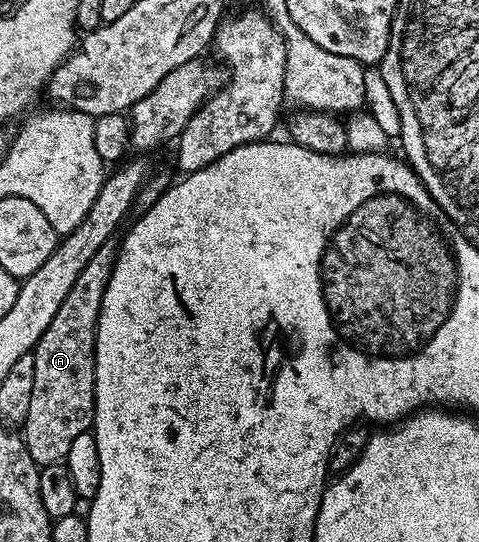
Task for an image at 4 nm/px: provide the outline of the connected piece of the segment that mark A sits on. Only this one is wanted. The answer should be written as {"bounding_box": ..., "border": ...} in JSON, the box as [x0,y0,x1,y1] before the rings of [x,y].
{"bounding_box":[23,240,117,467],"border":[[[116,240],[103,243],[95,255],[79,271],[67,299],[55,311],[55,319],[33,348],[35,384],[31,390],[31,411],[23,426],[25,446],[38,467],[64,462],[71,442],[78,435],[93,428],[95,411],[95,347],[97,346],[97,320],[107,291],[107,283],[117,262]]]}

